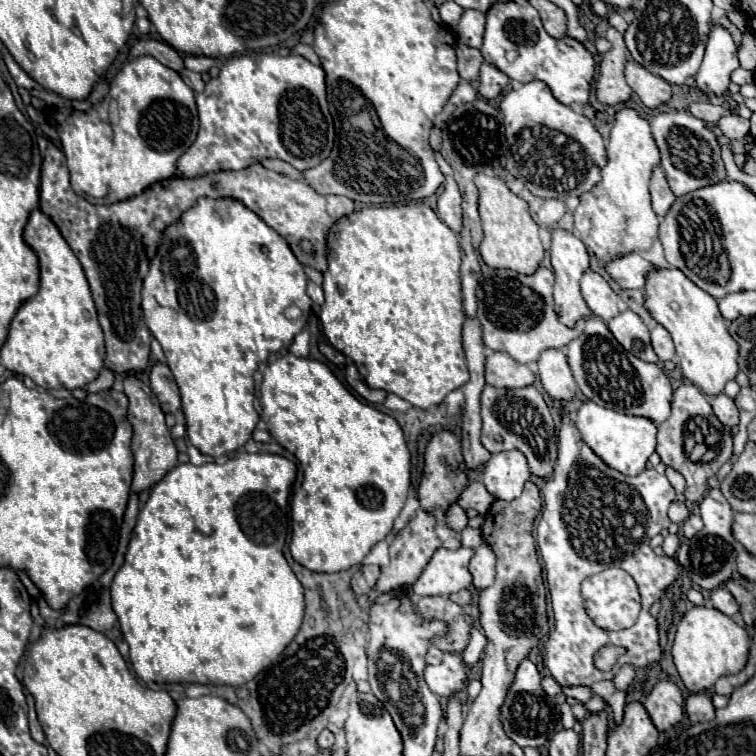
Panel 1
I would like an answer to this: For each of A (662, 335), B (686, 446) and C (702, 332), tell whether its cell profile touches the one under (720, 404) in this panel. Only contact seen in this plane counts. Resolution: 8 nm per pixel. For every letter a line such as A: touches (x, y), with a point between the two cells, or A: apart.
A: apart
B: touches (716, 415)
C: touches (715, 395)

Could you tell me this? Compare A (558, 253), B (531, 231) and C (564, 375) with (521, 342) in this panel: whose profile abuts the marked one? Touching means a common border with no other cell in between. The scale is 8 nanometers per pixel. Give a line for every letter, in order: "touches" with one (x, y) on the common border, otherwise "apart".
A: touches (553, 302)
B: touches (513, 269)
C: touches (547, 349)

